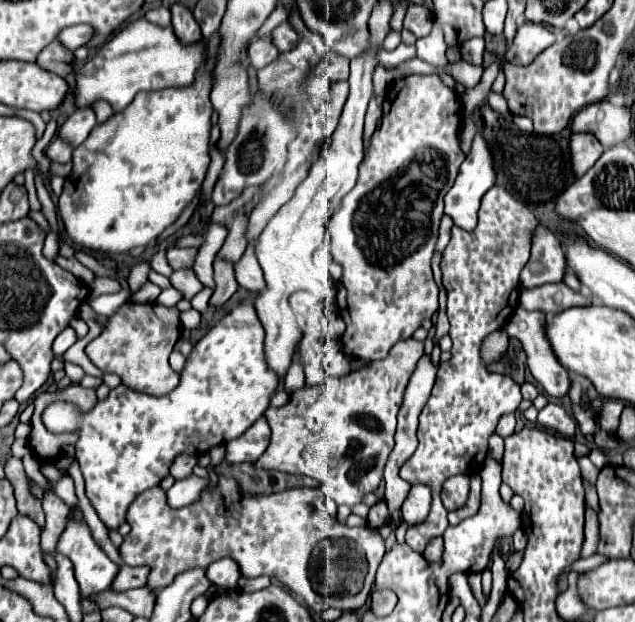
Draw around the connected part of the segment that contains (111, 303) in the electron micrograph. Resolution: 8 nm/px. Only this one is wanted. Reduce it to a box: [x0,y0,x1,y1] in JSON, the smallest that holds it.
[89,289,131,315]

